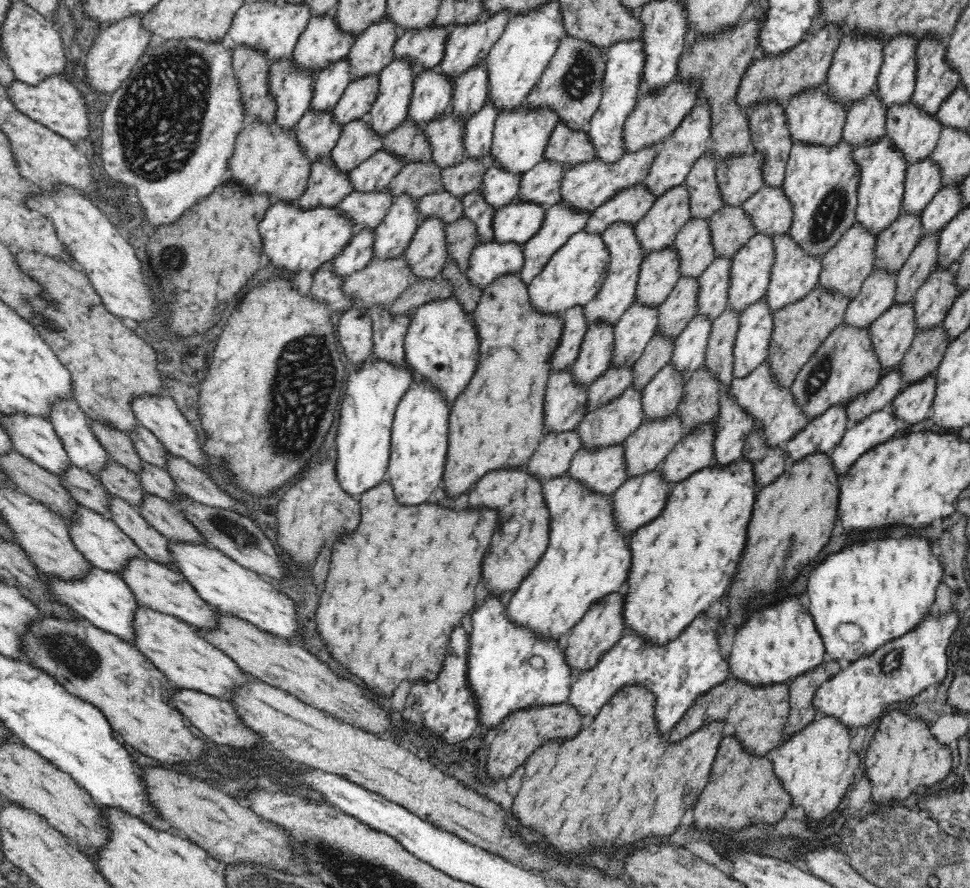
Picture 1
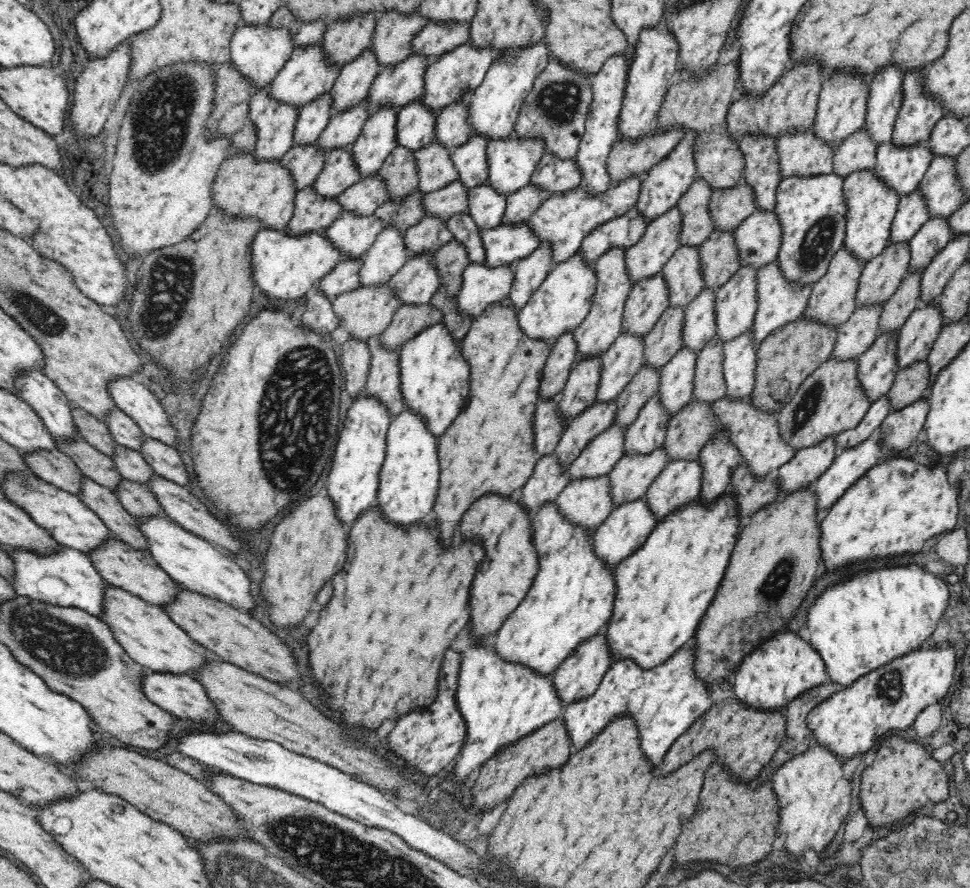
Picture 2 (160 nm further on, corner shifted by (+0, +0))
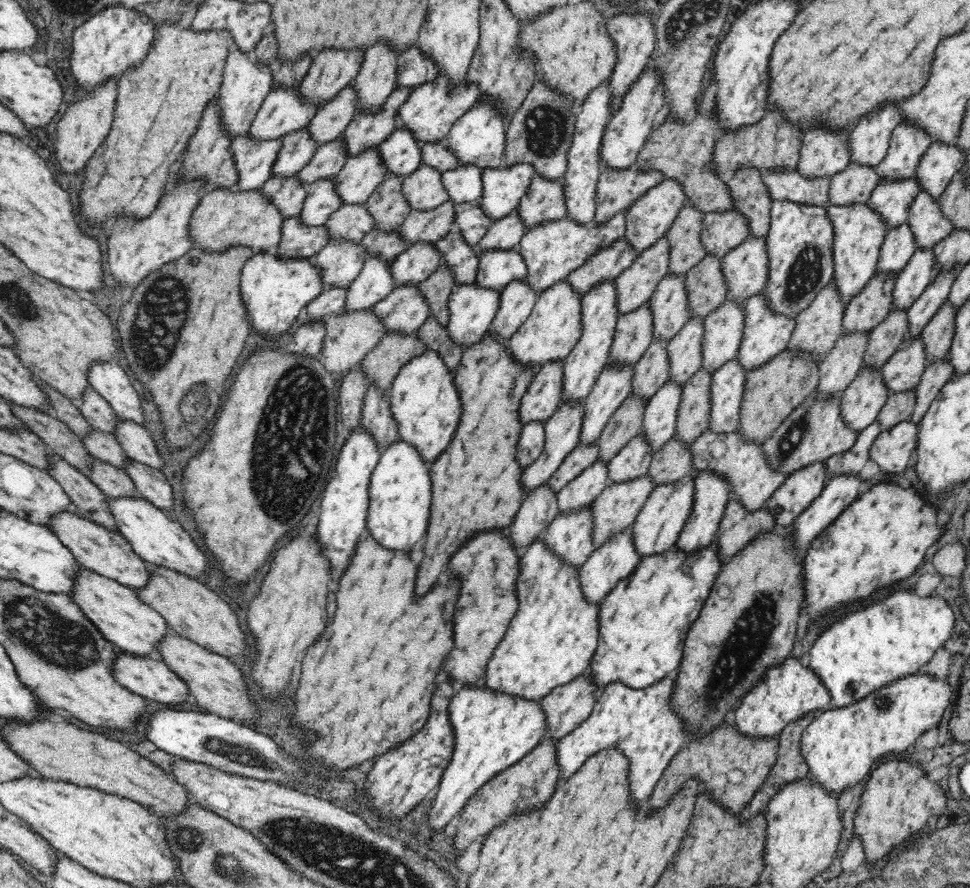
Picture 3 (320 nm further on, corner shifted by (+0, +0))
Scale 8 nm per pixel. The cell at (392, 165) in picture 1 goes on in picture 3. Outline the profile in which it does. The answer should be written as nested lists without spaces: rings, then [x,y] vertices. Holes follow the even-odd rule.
[[[342,205],[330,215],[325,227],[329,241],[348,241],[357,245],[373,229],[374,219],[364,205]]]

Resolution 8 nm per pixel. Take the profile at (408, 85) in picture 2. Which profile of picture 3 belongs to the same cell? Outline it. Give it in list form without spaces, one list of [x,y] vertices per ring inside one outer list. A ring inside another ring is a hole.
[[[394,89],[384,108],[376,116],[354,116],[340,139],[346,147],[346,159],[357,157],[368,149],[378,148],[396,129],[398,110],[408,101],[410,91]]]

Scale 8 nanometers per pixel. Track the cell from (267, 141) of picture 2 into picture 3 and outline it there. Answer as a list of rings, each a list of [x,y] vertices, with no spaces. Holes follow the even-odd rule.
[[[250,135],[236,137],[230,144],[230,153],[238,169],[235,190],[238,193],[260,191],[271,178],[274,158],[281,140],[254,141]]]

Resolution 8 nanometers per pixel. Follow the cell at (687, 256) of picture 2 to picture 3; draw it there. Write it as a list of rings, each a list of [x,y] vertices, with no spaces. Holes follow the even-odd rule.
[[[666,276],[658,283],[648,302],[652,316],[652,341],[664,341],[680,332],[689,321],[685,277]]]

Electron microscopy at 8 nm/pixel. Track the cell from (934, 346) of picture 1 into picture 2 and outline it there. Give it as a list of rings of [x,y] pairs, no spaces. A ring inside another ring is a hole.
[[[927,361],[917,362],[907,369],[897,371],[892,388],[886,394],[891,412],[902,410],[926,394],[931,394],[926,388],[928,388]]]

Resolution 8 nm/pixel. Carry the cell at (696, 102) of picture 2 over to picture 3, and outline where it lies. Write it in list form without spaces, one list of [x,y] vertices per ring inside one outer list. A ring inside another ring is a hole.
[[[714,113],[704,116],[692,114],[682,123],[666,119],[666,122],[649,136],[634,168],[639,172],[658,172],[665,180],[674,180],[682,185],[686,203],[702,211],[702,214],[732,211],[734,201],[730,199],[730,191],[725,183],[711,172],[714,147],[721,133]]]

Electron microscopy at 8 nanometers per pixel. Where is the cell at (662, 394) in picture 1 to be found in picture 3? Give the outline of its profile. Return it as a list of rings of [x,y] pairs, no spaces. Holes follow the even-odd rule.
[[[642,434],[635,436],[612,458],[607,466],[610,485],[619,485],[636,480],[648,472],[652,460],[650,445]]]

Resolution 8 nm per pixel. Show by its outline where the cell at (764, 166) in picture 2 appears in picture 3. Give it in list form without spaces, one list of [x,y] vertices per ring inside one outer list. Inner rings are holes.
[[[744,168],[735,173],[734,178],[725,183],[730,199],[734,201],[733,208],[746,217],[750,237],[766,238],[772,203],[768,189],[762,183],[761,172]]]

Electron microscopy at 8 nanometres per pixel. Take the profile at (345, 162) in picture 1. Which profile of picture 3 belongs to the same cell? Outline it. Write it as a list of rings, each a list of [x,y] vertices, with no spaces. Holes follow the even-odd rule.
[[[318,180],[306,188],[300,219],[304,225],[319,227],[326,224],[333,212],[341,206],[342,201],[336,195],[335,182]]]

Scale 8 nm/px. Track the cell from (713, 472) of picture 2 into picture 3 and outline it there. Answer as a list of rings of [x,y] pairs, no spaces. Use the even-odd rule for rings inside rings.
[[[704,471],[693,481],[695,482],[693,510],[675,543],[676,552],[683,552],[683,554],[687,555],[694,555],[696,552],[704,550],[704,548],[713,548],[715,546],[719,525],[730,501],[730,485],[726,483],[726,479],[720,479],[716,473]]]

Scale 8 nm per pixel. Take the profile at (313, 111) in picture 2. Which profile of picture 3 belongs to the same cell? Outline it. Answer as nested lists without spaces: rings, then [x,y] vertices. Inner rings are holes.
[[[302,129],[286,135],[281,140],[280,149],[274,158],[271,178],[274,180],[288,180],[296,177],[310,162],[316,151],[314,141],[310,139],[308,129]]]

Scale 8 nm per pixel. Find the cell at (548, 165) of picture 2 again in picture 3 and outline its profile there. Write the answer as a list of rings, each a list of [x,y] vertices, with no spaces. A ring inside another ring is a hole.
[[[540,176],[533,180],[521,198],[515,212],[524,221],[524,232],[538,225],[545,225],[548,221],[564,219],[566,217],[566,203],[564,203],[564,185],[560,181],[548,181]]]

